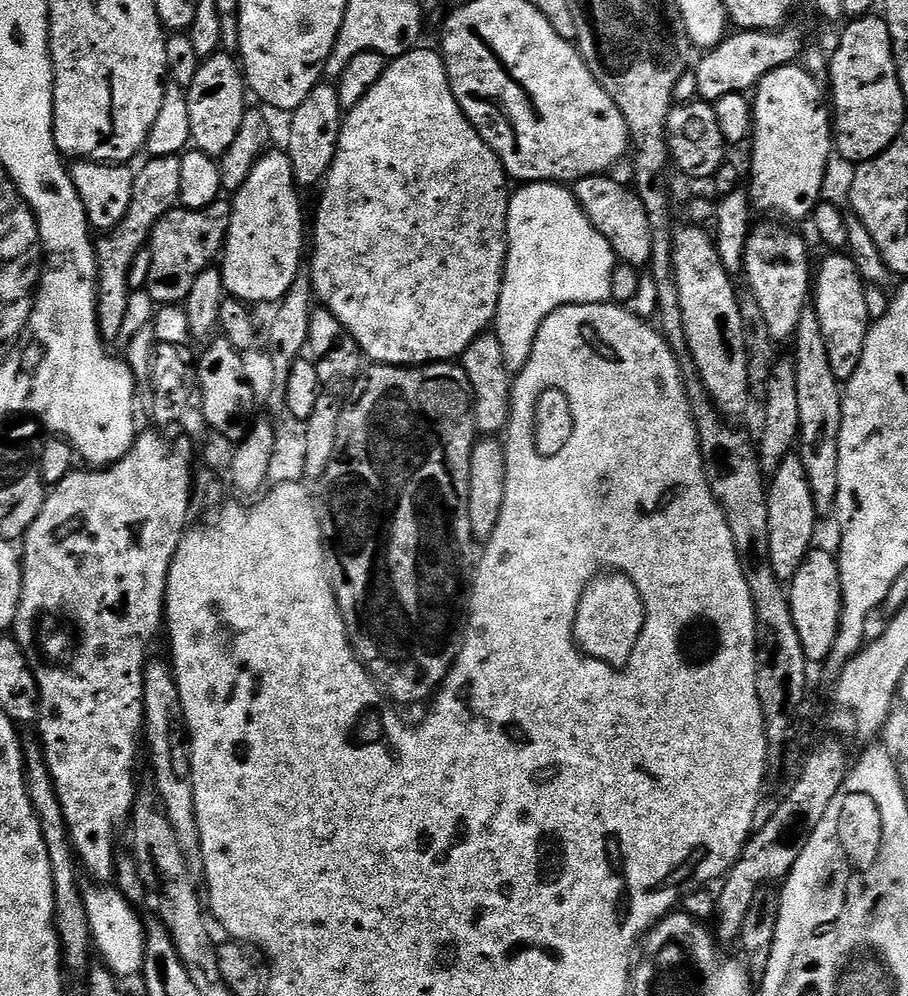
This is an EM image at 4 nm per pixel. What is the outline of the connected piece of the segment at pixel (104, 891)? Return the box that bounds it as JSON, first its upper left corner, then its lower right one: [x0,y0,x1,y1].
[82,886,146,976]

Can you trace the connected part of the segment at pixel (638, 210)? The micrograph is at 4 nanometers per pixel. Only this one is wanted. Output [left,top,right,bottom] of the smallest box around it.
[574,174,654,268]

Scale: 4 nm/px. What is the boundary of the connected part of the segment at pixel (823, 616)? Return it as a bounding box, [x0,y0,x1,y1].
[787,551,842,665]

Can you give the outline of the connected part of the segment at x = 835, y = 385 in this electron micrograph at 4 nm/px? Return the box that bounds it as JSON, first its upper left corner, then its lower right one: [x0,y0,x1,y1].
[795,306,842,513]

